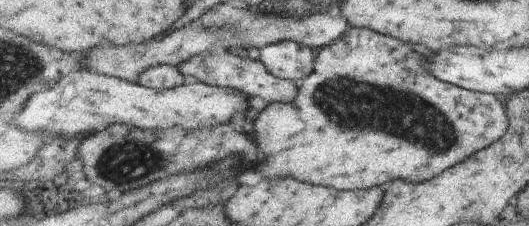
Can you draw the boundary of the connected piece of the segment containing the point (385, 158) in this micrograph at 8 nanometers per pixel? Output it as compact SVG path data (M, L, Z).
M349 28L343 38L317 51L314 72L302 81L299 97L293 103L271 103L255 118L251 136L260 147L258 160L254 161L261 162L257 172L271 178L293 176L339 190L383 186L393 178L423 182L467 160L473 156L473 150L477 152L491 146L507 132L510 122L497 96L441 82L423 72L424 62L419 52L400 39L370 29Z

